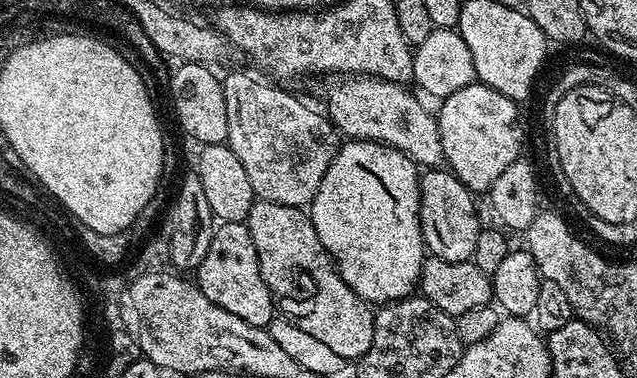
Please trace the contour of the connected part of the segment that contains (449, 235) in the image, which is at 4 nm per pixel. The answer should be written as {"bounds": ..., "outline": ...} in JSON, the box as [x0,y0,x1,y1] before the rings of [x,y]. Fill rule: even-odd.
{"bounds":[420,167,483,261],"outline":[[[434,167],[421,174],[420,223],[425,248],[440,259],[469,261],[476,251],[476,239],[480,239],[483,222],[478,222],[478,209],[474,206],[475,194],[460,179],[442,167]]]}

